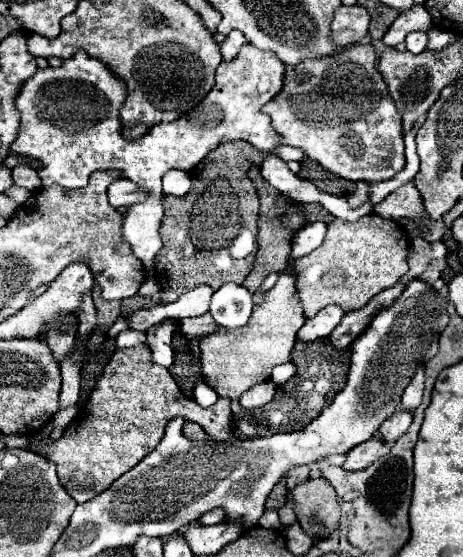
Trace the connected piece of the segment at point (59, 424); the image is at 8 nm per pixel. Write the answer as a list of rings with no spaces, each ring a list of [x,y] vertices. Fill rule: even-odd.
[[[74,406],[58,410],[58,412],[54,414],[54,424],[56,424],[56,428],[66,428],[66,426],[70,424],[70,420],[76,416],[76,412],[78,412],[78,410],[76,410]]]

